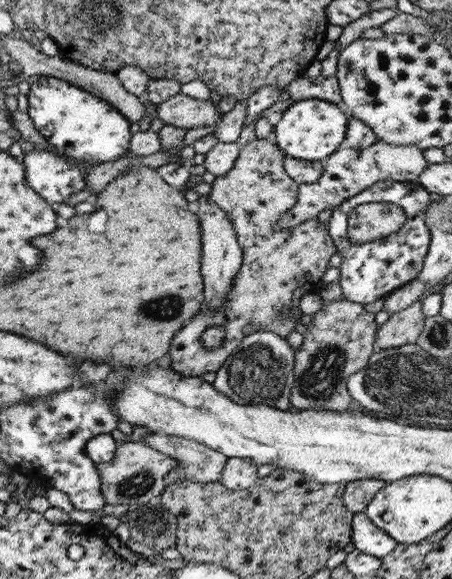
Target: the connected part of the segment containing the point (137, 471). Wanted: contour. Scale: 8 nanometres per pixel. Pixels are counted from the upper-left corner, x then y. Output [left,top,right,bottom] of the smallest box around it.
[95,442,179,504]

